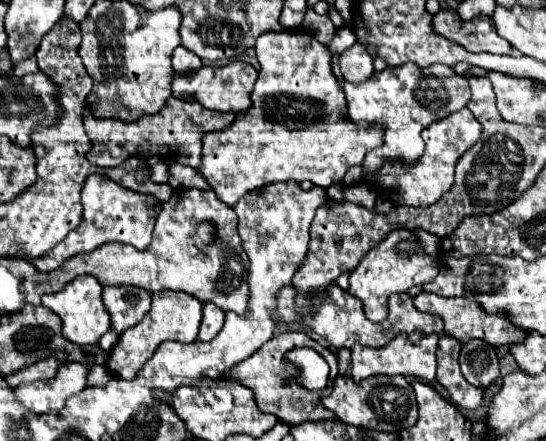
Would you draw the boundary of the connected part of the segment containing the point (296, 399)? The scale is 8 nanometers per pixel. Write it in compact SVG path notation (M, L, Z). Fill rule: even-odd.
M289 331L289 333L281 333L281 335L273 337L267 345L263 345L263 349L257 349L253 357L249 357L247 361L241 361L239 365L235 365L235 369L231 369L225 375L233 377L237 381L243 381L243 385L251 385L251 389L255 391L255 401L257 401L259 409L263 409L265 413L273 413L275 417L279 417L281 421L285 421L289 425L301 425L307 421L323 421L323 419L335 421L337 419L335 413L323 409L323 405L321 405L323 391L309 391L301 383L293 383L297 369L293 367L293 363L289 363L285 359L285 355L295 347L315 349L321 357L325 357L325 361L331 367L329 379L337 377L337 355L301 331Z

